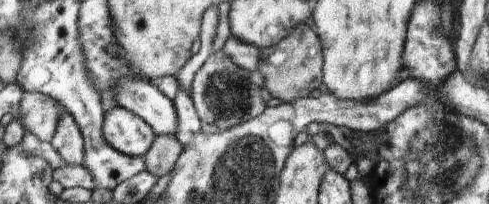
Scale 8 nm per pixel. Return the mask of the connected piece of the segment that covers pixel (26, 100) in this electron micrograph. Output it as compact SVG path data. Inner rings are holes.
M24 92L19 103L19 122L26 132L40 141L51 142L62 105L53 97L38 92Z

